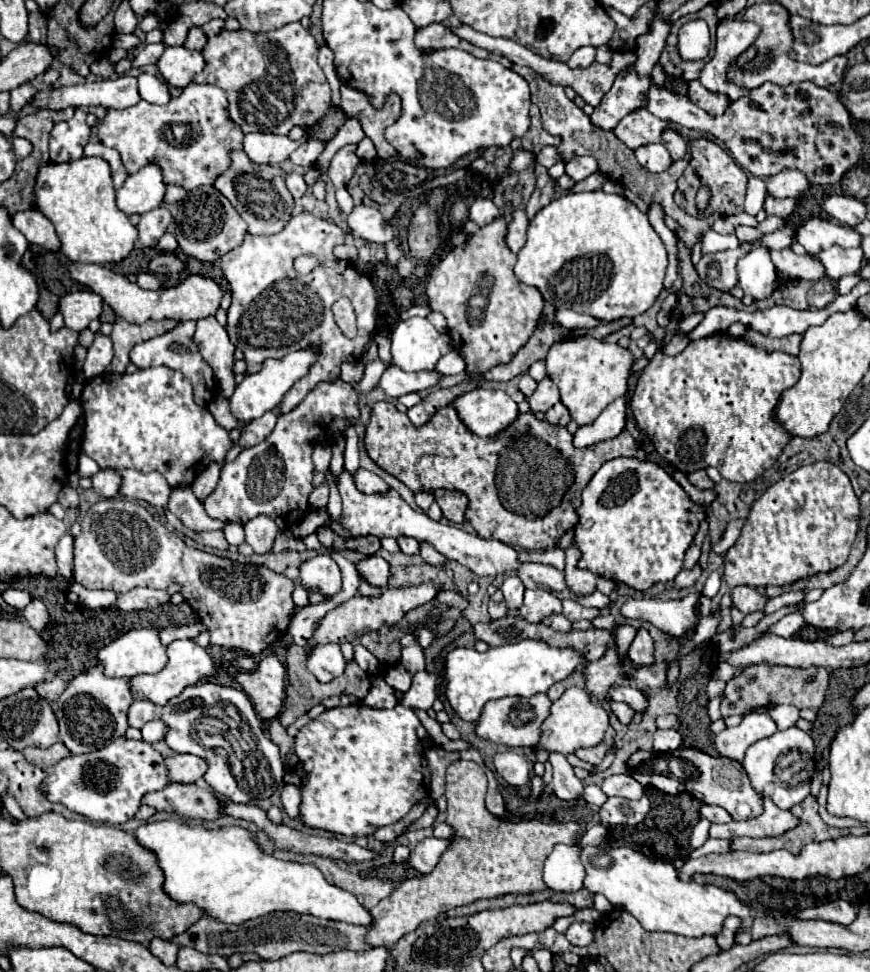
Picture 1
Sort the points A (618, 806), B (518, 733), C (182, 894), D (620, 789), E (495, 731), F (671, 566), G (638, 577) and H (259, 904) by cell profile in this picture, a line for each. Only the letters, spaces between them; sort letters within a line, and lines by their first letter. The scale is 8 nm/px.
A
B E
C H
D
F G

